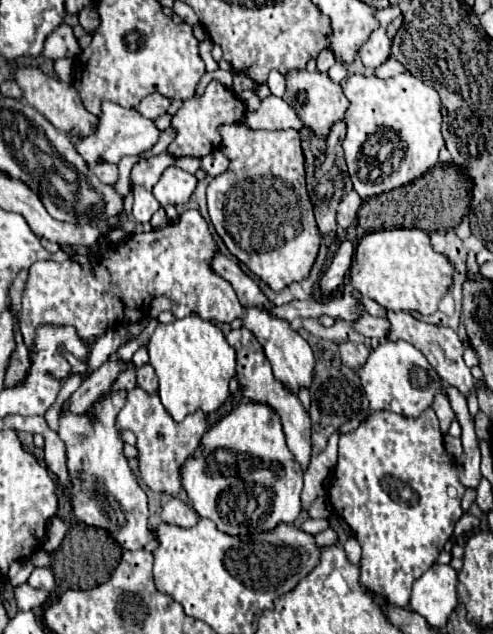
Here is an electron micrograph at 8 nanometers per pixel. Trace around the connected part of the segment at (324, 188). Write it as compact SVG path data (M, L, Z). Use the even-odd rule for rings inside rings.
M337 123L333 125L331 133L327 139L319 139L317 135L313 135L313 131L309 129L301 129L299 131L303 139L309 139L305 145L305 169L307 169L307 193L309 199L313 203L313 211L315 211L315 219L317 219L317 227L321 231L321 235L331 235L333 239L337 239L337 221L335 221L335 211L337 205L341 201L341 197L345 195L345 177L347 177L347 169L345 169L345 159L343 159L343 149L341 149L341 139L345 137L345 123Z

